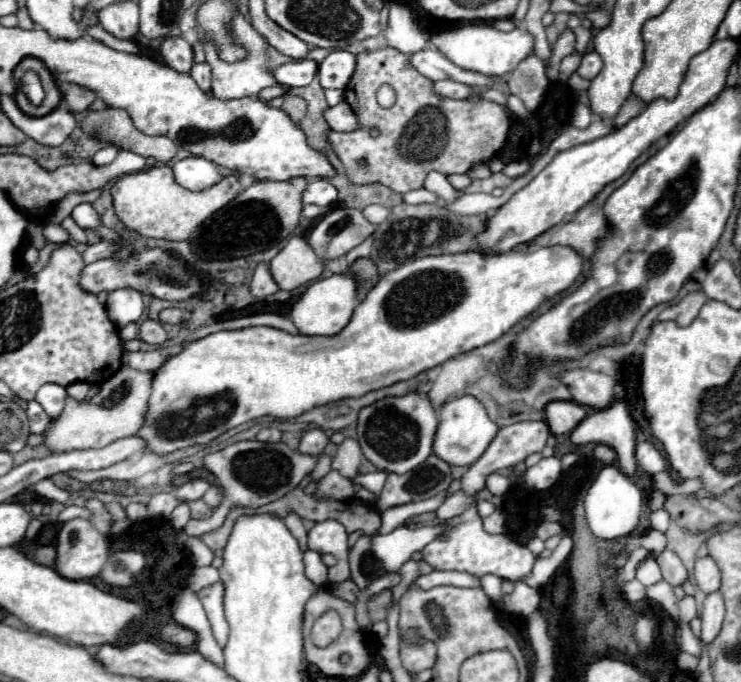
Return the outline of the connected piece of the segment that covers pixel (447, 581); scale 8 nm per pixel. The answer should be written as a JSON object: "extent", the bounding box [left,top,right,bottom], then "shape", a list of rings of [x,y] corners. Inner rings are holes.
{"extent":[413,571,479,589],"shape":[[[433,571],[429,575],[417,577],[413,587],[421,589],[433,589],[437,585],[455,585],[455,587],[479,587],[479,579],[469,573],[457,573],[457,571]]]}

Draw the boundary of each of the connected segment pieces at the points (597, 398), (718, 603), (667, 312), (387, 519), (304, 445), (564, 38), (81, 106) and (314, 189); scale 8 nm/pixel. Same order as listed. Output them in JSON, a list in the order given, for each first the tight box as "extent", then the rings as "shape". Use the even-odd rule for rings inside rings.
[{"extent":[561,369,617,409],"shape":[[[573,369],[561,377],[579,405],[593,409],[609,407],[617,397],[617,379],[589,369]]]},{"extent":[701,591,725,645],"shape":[[[719,591],[707,595],[705,605],[703,605],[703,613],[701,613],[701,641],[705,645],[713,643],[713,639],[717,637],[717,633],[721,631],[721,623],[725,617],[725,605],[723,605],[723,597]]]},{"extent":[655,293,707,325],"shape":[[[691,293],[679,305],[663,309],[659,313],[659,317],[655,319],[655,323],[657,321],[675,321],[677,325],[689,325],[705,303],[707,303],[707,297],[703,293]]]},{"extent":[379,493,445,535],"shape":[[[445,493],[437,495],[437,497],[431,497],[431,499],[425,499],[425,501],[417,501],[417,503],[405,503],[405,505],[397,505],[397,507],[389,507],[387,511],[381,513],[381,527],[379,527],[379,535],[387,535],[391,531],[395,531],[397,527],[405,525],[411,517],[419,515],[419,513],[429,513],[429,511],[435,511],[441,501],[445,499]]]},{"extent":[299,429,329,455],"shape":[[[307,429],[301,437],[301,443],[299,443],[299,451],[305,453],[305,455],[321,455],[325,445],[329,443],[329,437],[325,435],[325,431],[321,429]]]},{"extent":[547,29,575,79],"shape":[[[565,29],[557,43],[555,43],[555,49],[551,53],[551,59],[549,59],[549,69],[547,69],[547,75],[551,79],[557,79],[557,71],[559,71],[559,61],[565,57],[565,55],[571,55],[575,51],[575,33],[571,29]]]},{"extent":[63,85,97,113],"shape":[[[69,85],[67,93],[63,95],[63,101],[65,101],[65,107],[71,111],[71,113],[79,113],[79,111],[85,111],[93,99],[97,95],[89,89],[83,89],[83,87],[77,87],[77,85]]]},{"extent":[303,179,337,209],"shape":[[[313,179],[303,193],[303,205],[309,203],[327,209],[337,203],[337,189],[327,179]]]}]

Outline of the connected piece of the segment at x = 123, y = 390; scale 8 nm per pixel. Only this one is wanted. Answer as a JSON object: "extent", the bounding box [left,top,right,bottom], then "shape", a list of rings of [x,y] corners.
{"extent":[43,367,153,453],"shape":[[[121,367],[117,373],[113,373],[113,377],[109,377],[101,385],[101,391],[89,401],[87,399],[77,401],[71,395],[67,395],[65,409],[61,411],[59,417],[51,419],[51,423],[43,431],[45,447],[53,453],[67,453],[75,449],[101,449],[117,439],[135,435],[147,411],[151,377],[153,373]]]}

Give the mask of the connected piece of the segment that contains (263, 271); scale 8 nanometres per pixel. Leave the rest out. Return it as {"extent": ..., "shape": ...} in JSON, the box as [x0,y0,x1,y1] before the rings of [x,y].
{"extent":[247,263,279,299],"shape":[[[267,263],[257,265],[257,269],[253,271],[247,287],[249,287],[249,293],[251,293],[253,297],[257,297],[257,299],[265,299],[265,297],[269,297],[269,295],[273,295],[273,293],[279,291],[277,283],[273,281],[273,277],[271,277],[271,273],[269,273]]]}

